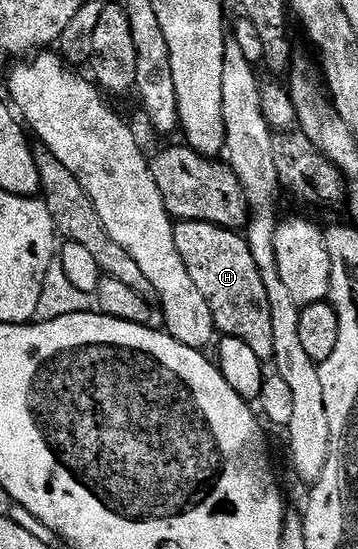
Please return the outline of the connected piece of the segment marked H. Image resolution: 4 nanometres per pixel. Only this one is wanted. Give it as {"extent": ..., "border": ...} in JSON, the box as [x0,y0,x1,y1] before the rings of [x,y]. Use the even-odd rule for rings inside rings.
{"extent":[173,220,275,363],"border":[[[178,220],[173,227],[175,247],[183,259],[191,283],[211,307],[218,334],[243,339],[263,363],[273,360],[275,335],[271,327],[269,300],[261,272],[251,259],[248,240],[240,232],[202,221]]]}

